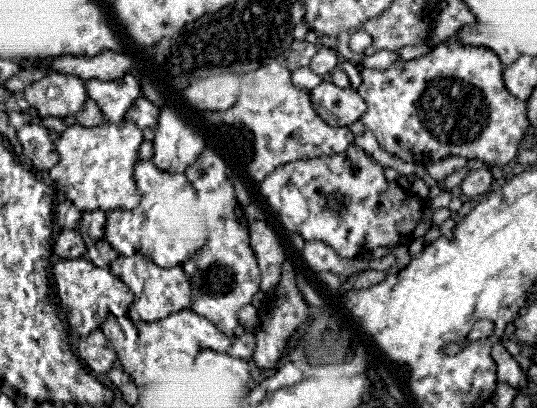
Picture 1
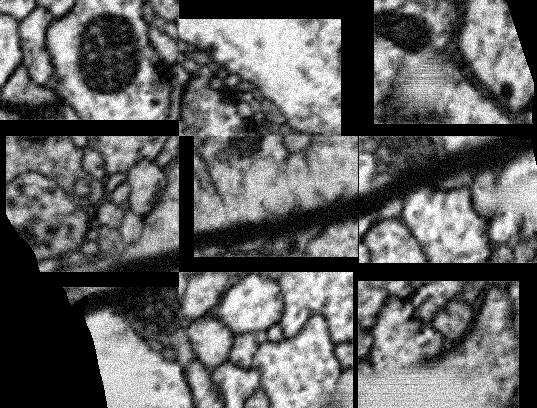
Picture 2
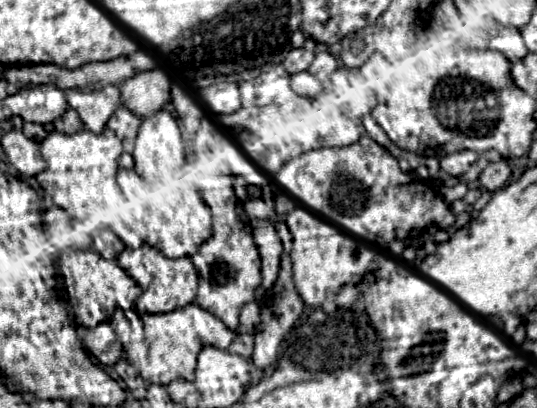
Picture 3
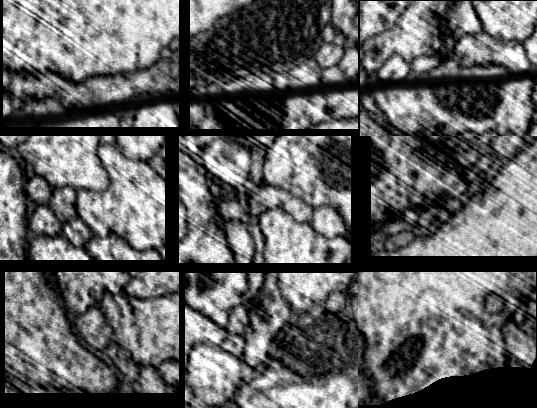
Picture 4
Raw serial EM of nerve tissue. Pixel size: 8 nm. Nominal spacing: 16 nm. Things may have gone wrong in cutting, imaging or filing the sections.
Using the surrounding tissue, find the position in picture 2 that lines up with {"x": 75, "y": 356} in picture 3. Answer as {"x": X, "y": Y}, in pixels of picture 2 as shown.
{"x": 473, "y": 344}

